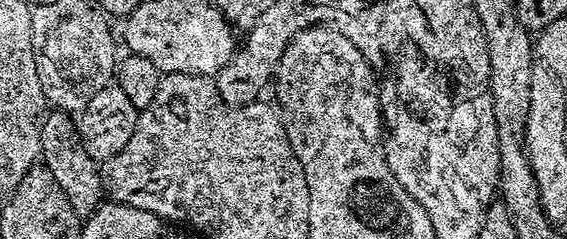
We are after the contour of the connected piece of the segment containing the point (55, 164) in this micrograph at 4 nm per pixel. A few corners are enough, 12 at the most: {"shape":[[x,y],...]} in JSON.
{"shape":[[49,113],[41,159],[71,209],[103,202],[103,175],[74,120]]}

